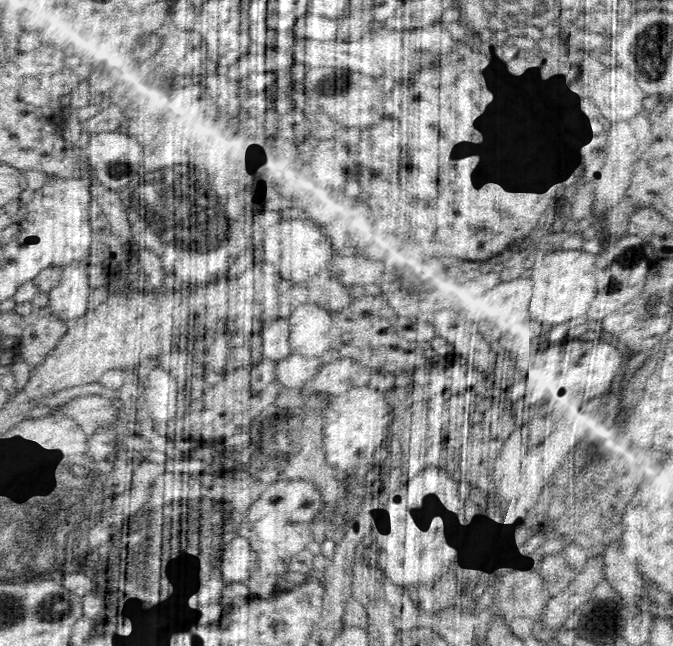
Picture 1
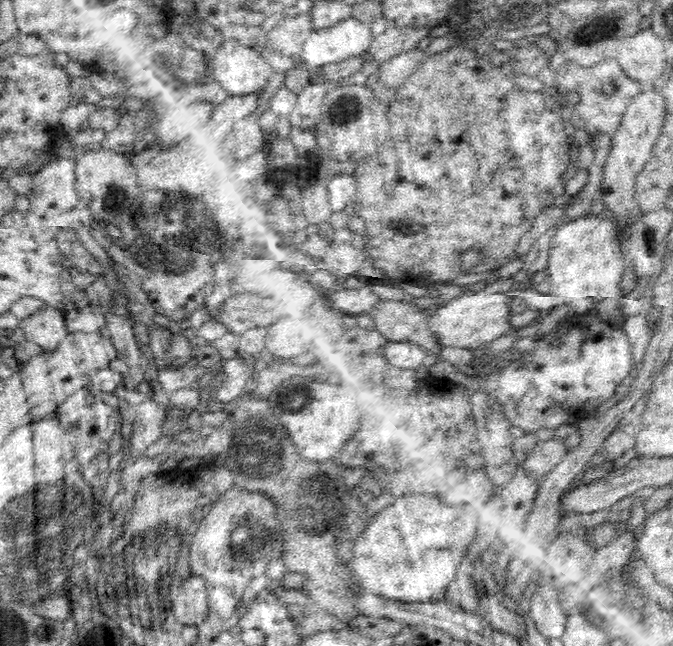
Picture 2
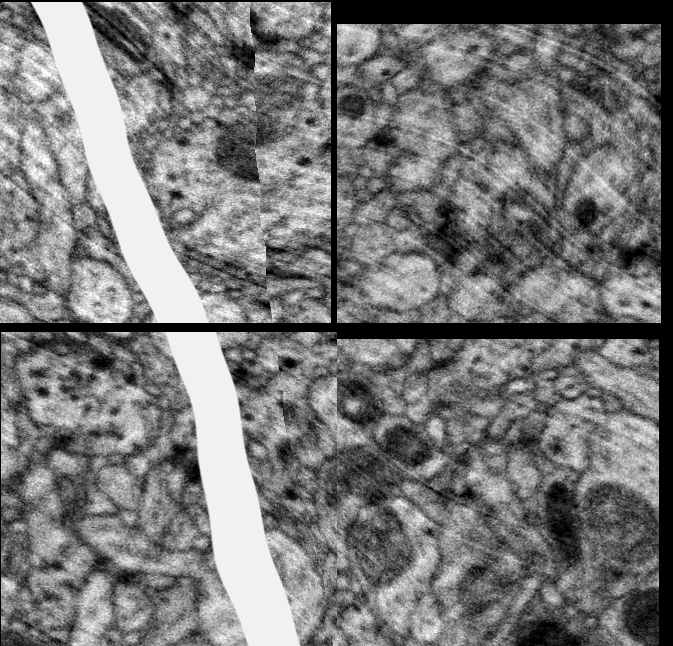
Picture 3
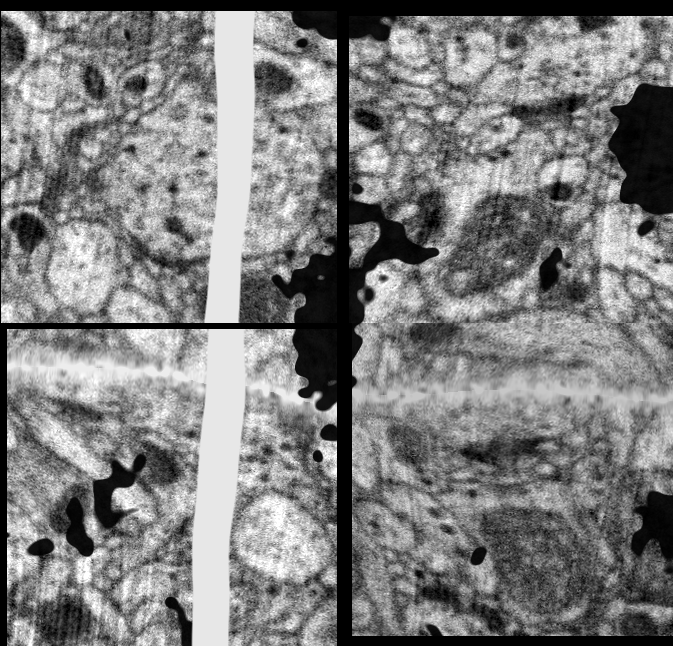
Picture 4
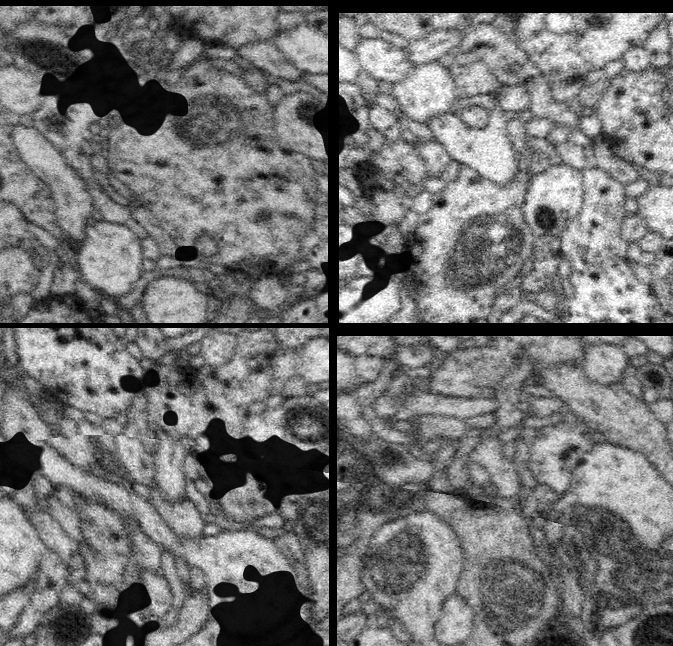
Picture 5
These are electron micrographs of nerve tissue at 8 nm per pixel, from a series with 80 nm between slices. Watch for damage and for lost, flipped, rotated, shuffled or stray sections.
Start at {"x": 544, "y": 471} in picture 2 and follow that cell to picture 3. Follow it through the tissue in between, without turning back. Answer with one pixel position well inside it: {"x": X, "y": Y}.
{"x": 114, "y": 480}

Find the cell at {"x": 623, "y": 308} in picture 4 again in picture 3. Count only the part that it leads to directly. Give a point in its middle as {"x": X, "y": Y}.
{"x": 626, "y": 348}

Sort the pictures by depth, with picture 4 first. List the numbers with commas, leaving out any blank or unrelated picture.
4, 1, 2, 5, 3

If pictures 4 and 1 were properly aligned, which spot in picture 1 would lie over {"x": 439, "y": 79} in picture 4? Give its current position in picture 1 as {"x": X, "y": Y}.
{"x": 257, "y": 39}

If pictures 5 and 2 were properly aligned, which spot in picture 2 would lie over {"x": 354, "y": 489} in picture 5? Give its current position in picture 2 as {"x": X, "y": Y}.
{"x": 297, "y": 455}

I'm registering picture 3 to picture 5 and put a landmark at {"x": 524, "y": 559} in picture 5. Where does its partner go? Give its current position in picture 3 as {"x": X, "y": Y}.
{"x": 499, "y": 547}

